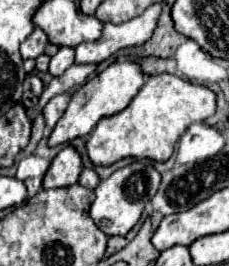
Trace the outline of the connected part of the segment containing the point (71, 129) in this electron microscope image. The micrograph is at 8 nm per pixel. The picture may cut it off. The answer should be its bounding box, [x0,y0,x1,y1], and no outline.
[48,62,144,146]

